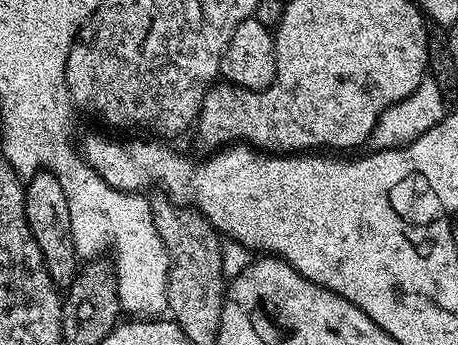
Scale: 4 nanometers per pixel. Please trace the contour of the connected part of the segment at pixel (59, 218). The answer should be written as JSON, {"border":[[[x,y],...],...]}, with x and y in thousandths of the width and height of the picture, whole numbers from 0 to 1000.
{"border":[[[111,496],[72,501],[59,522],[52,536],[52,609],[74,704],[83,704],[83,728],[92,728],[96,780],[124,838],[146,841],[170,788],[170,748],[153,670],[153,588],[144,577],[144,554],[135,554],[135,536]]]}

